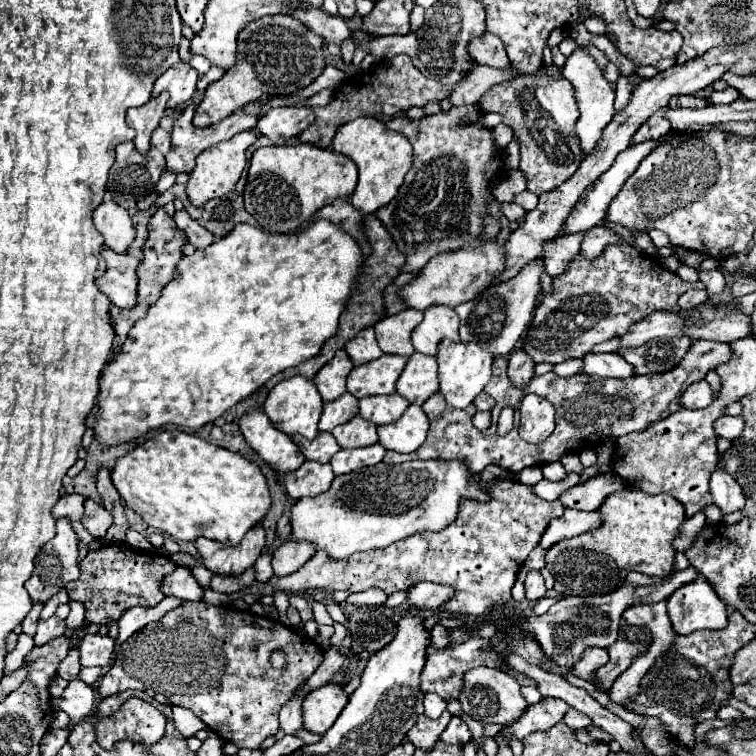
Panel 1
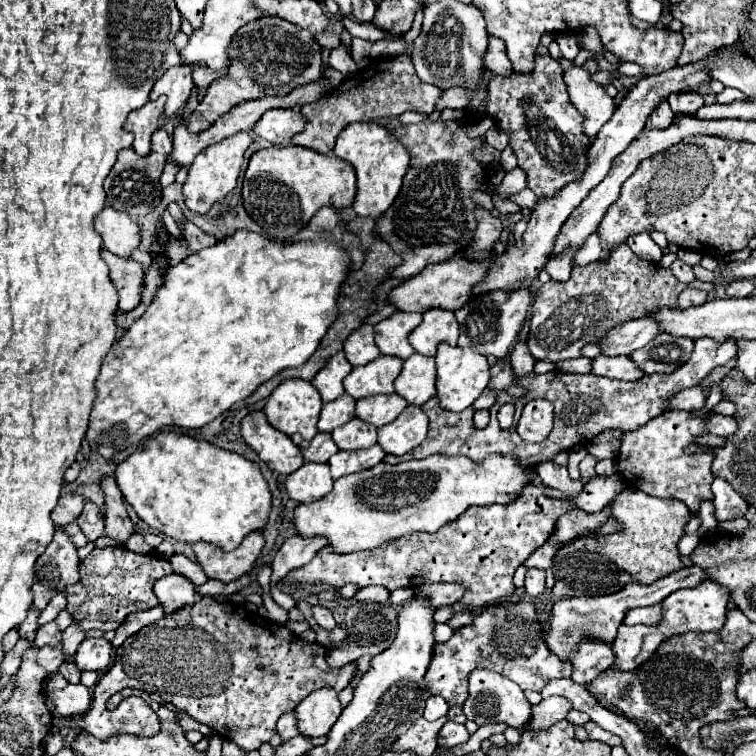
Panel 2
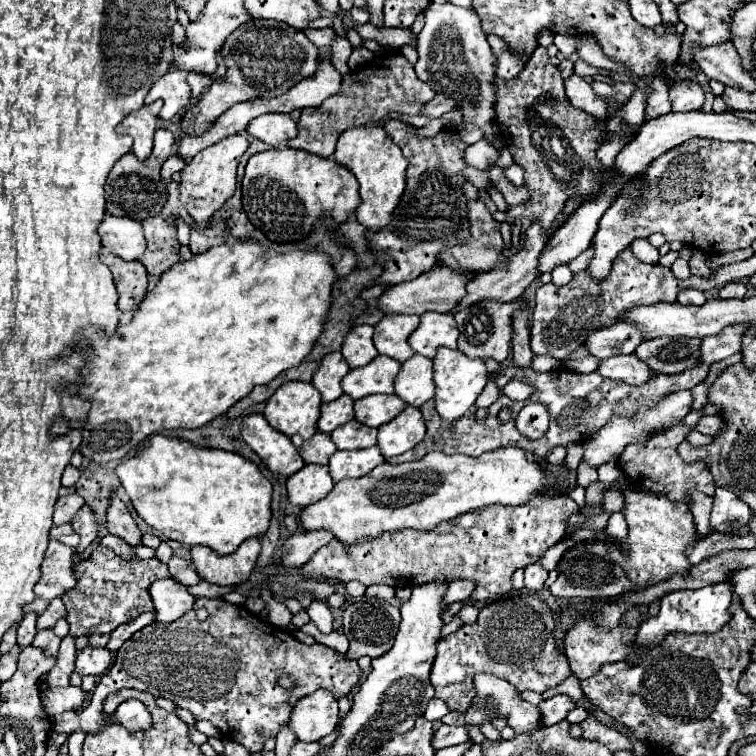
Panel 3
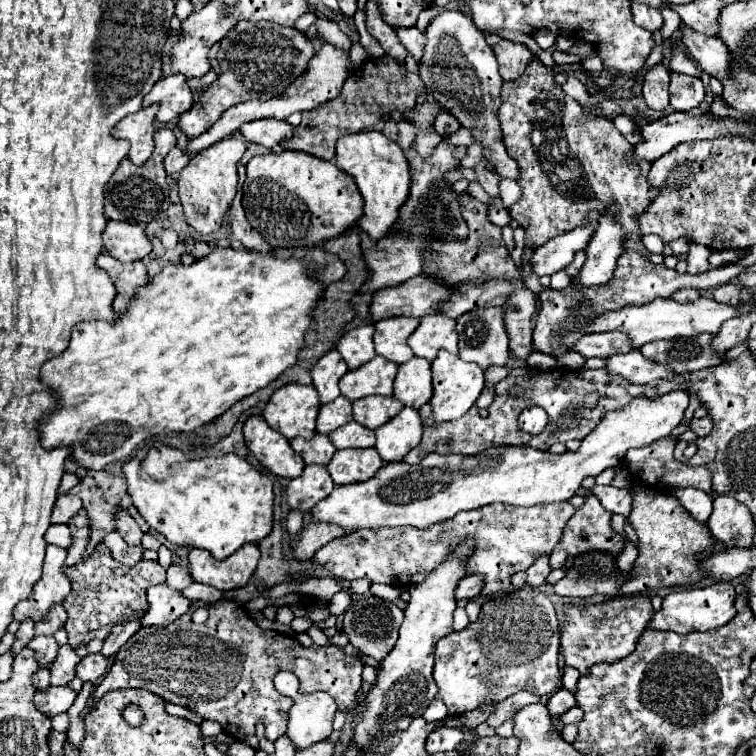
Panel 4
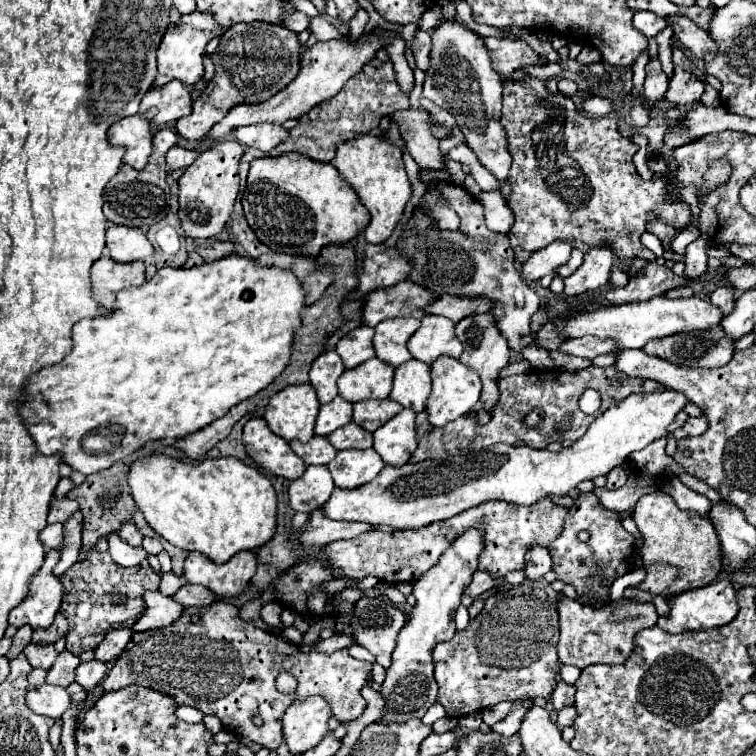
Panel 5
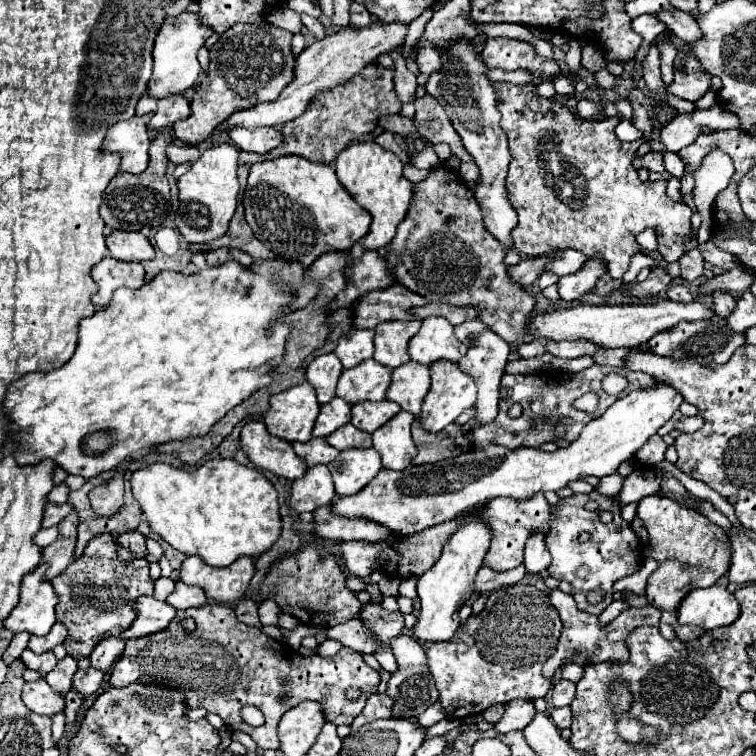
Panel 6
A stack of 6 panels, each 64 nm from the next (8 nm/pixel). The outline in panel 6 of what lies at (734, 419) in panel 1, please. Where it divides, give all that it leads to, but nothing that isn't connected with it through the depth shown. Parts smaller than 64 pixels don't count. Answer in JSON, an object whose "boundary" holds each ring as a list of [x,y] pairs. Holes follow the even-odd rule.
{"boundary":[[[694,416],[694,418],[682,418],[682,420],[676,424],[676,428],[680,428],[680,430],[686,432],[686,434],[698,432],[702,426],[704,426],[704,418],[700,418],[700,416]]]}

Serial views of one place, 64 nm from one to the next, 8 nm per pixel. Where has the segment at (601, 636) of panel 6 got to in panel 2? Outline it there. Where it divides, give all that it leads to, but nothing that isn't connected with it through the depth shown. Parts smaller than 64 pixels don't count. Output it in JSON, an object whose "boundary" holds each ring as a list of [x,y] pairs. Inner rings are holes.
{"boundary":[[[586,640],[578,646],[578,652],[570,656],[572,660],[572,680],[588,686],[600,672],[604,672],[612,662],[614,654],[610,644],[596,640]]]}

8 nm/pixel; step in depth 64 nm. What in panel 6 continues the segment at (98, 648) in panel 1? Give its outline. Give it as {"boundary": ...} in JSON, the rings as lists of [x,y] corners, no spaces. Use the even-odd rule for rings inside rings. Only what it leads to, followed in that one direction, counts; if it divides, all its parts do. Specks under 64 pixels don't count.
{"boundary":[[[88,668],[88,670],[78,670],[74,674],[74,680],[72,680],[72,686],[84,696],[88,698],[90,694],[94,694],[100,686],[102,686],[102,680],[104,680],[104,672],[98,670],[98,668]]]}

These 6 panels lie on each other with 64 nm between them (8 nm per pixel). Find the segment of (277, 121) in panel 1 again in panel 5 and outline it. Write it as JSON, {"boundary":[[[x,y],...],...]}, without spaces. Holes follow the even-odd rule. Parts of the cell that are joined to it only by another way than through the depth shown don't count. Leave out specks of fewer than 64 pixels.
{"boundary":[[[254,124],[254,126],[240,126],[234,130],[238,142],[260,148],[262,152],[270,152],[280,142],[288,140],[288,130],[278,124]]]}

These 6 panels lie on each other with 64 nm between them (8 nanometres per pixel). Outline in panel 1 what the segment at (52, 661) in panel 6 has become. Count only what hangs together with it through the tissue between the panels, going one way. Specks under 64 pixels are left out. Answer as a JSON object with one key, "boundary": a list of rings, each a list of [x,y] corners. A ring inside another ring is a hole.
{"boundary":[[[52,616],[48,620],[40,620],[36,636],[34,636],[34,642],[36,642],[36,646],[42,646],[42,644],[46,644],[52,638],[62,636],[64,630],[66,630],[66,622],[60,620],[58,616]]]}

